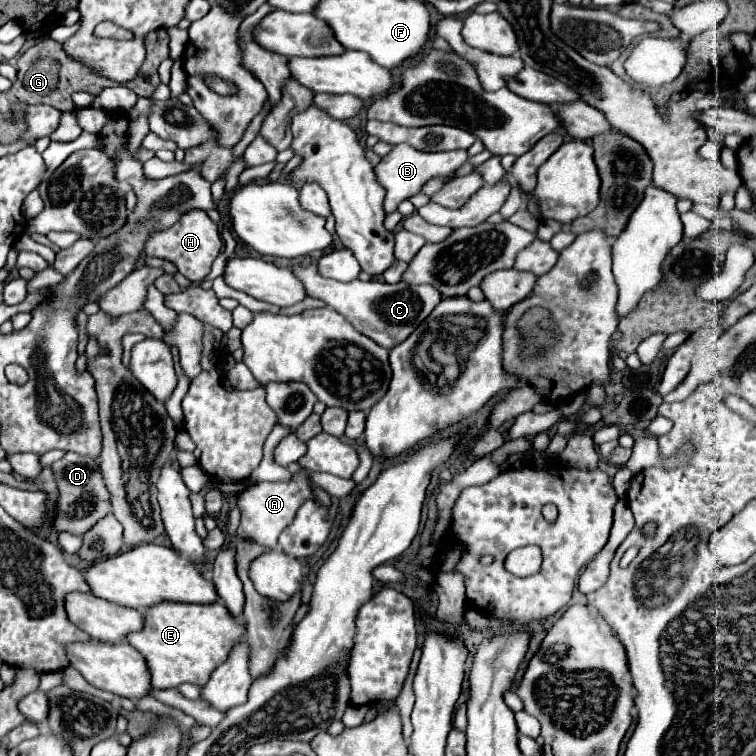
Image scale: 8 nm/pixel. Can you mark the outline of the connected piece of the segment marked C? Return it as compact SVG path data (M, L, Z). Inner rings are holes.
M311 262L307 266L295 264L295 266L291 266L291 272L305 286L307 296L323 300L327 306L331 306L335 312L339 312L347 322L351 322L355 326L355 330L359 330L361 334L375 340L379 346L383 346L387 350L401 344L433 312L433 308L441 300L439 290L435 290L435 286L429 286L429 284L419 284L419 286L411 286L405 282L387 284L379 278L369 280L369 282L331 280L331 278L325 278L319 274L317 262Z

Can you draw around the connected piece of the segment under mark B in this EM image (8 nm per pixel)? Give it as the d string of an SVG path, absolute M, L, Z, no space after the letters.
M397 144L393 150L373 168L377 182L385 188L385 202L383 208L387 214L391 214L403 200L409 200L411 196L419 194L423 186L433 178L447 178L447 182L453 180L453 174L459 170L459 166L467 160L467 150L451 150L451 152L419 152L407 144Z

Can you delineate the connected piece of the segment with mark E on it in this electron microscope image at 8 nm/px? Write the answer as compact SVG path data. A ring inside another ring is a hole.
M159 602L147 608L143 630L129 634L125 640L147 660L153 688L177 688L183 682L203 686L211 672L227 660L231 646L243 638L243 630L241 620L231 618L221 602Z

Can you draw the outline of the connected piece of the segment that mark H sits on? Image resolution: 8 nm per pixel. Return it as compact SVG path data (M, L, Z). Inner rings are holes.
M191 210L175 226L155 232L145 246L145 254L173 262L185 278L189 278L191 282L199 282L211 272L211 264L221 252L221 248L223 242L217 224L203 210Z

